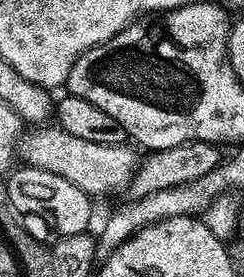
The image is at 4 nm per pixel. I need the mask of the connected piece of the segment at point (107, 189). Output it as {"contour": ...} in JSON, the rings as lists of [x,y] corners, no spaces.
{"contour":[[[50,126],[39,127],[31,136],[29,133],[21,145],[21,155],[27,156],[29,167],[60,174],[60,178],[72,182],[72,186],[80,186],[80,190],[84,190],[91,198],[114,196],[124,190],[126,192],[134,183],[134,177],[140,171],[140,161],[129,143],[84,142],[84,138],[75,138],[63,128],[46,127]]]}

